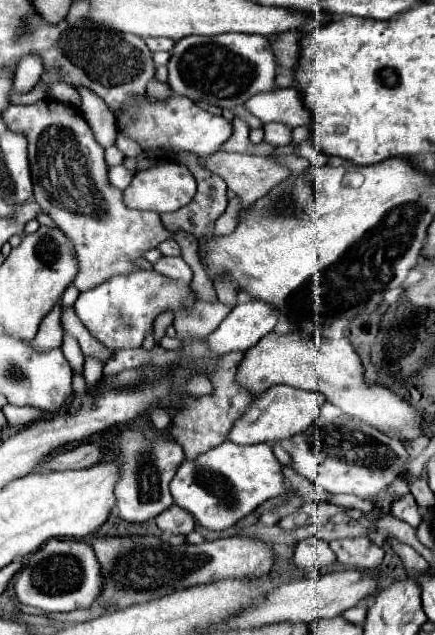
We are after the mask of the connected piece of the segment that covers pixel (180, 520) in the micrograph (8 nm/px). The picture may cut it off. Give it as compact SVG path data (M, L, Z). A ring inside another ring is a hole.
M172 505L168 511L158 515L156 525L162 533L168 533L168 535L188 535L196 527L192 515L188 511L182 511L176 505Z

